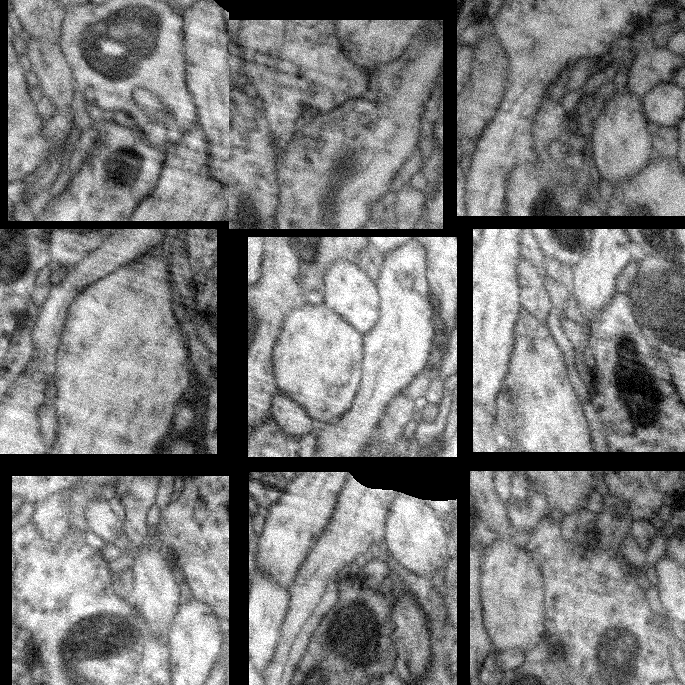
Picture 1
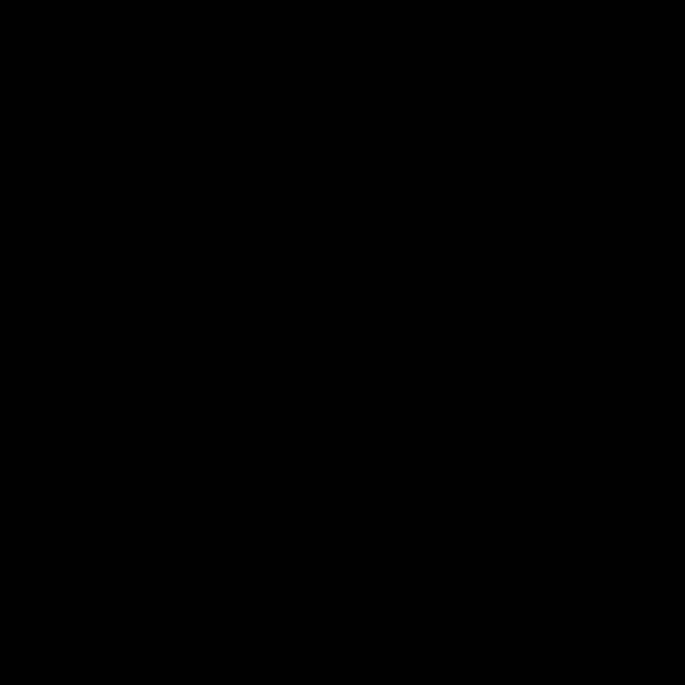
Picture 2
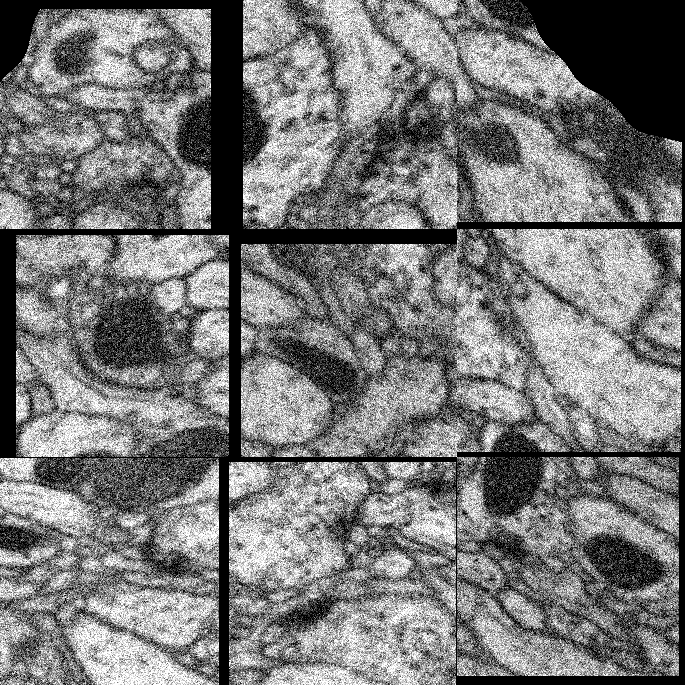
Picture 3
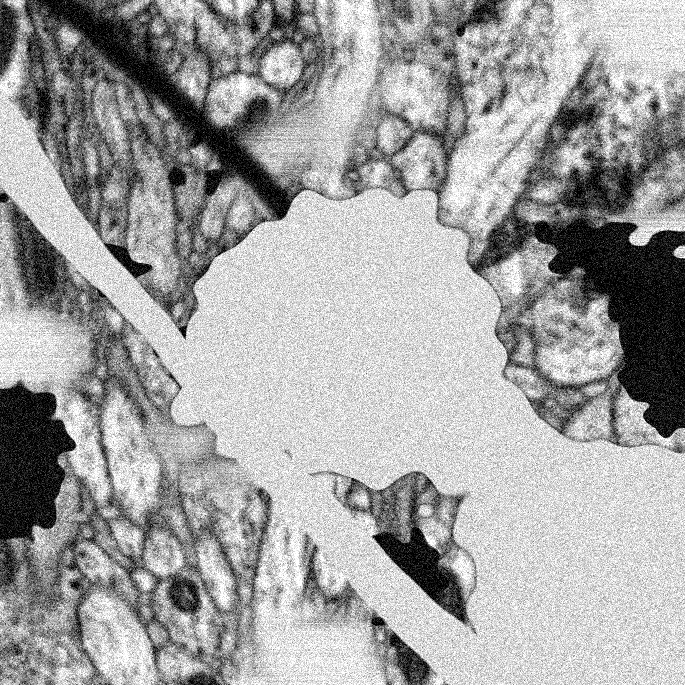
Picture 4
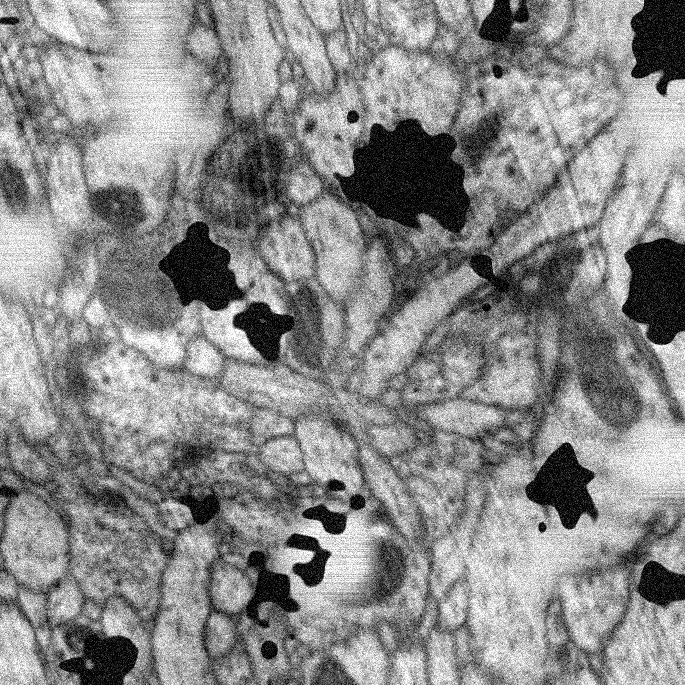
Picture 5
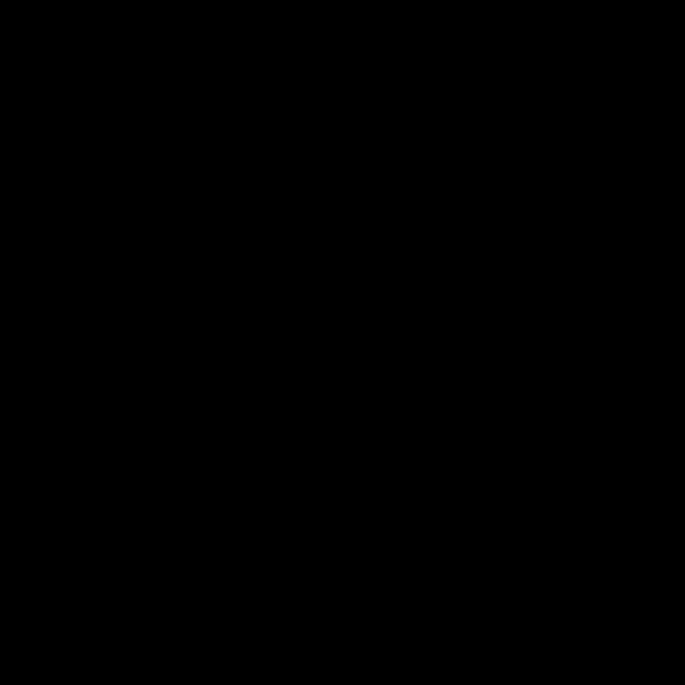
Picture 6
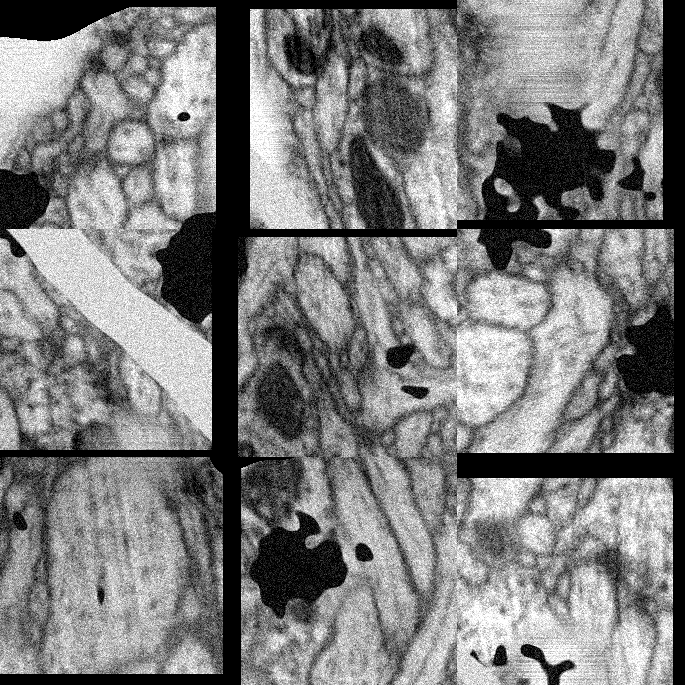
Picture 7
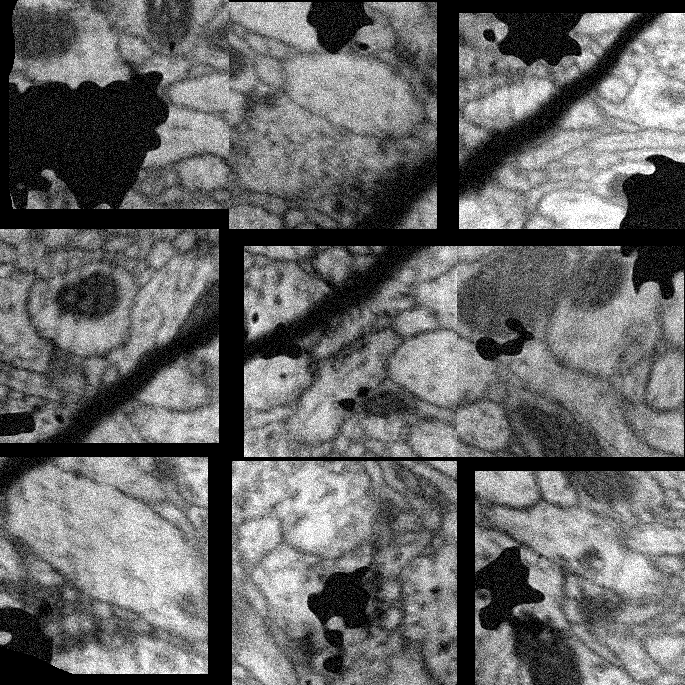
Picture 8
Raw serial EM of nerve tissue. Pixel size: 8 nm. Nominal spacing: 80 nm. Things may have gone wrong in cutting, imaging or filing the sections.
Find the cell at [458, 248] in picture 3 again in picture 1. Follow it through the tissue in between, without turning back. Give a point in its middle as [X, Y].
[67, 247]

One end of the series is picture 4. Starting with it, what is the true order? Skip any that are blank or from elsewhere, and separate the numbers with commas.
4, 5, 3, 8, 1, 7

